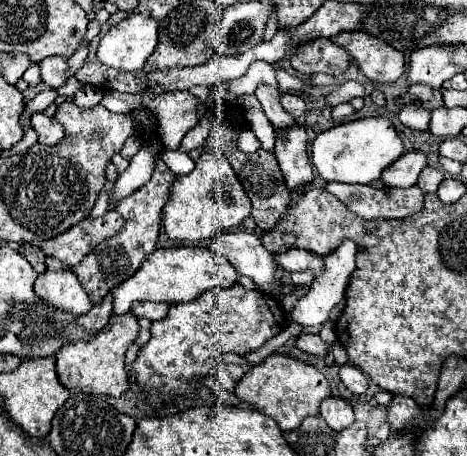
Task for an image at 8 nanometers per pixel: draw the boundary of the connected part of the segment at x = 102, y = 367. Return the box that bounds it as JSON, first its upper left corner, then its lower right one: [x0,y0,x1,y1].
[56,313,138,397]

